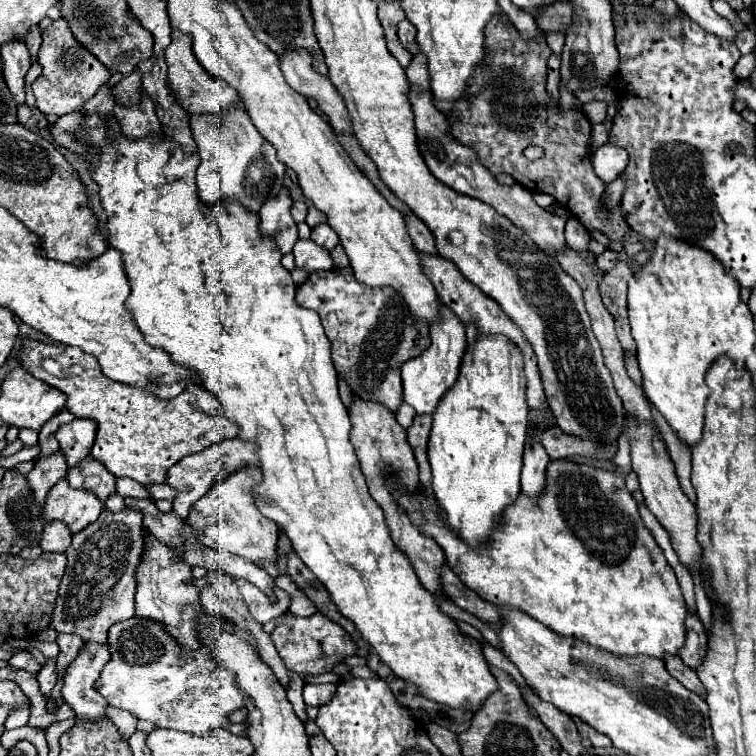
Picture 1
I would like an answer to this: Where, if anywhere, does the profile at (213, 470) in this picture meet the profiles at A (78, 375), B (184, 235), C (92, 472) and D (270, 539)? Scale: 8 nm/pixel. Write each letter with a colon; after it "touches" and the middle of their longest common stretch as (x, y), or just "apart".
A: touches (195, 452)
B: touches (253, 445)
C: apart
D: touches (215, 482)

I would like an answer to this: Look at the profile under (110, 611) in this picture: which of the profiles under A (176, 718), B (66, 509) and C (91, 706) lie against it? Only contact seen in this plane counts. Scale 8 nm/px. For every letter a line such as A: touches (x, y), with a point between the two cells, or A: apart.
A: touches (114, 623)
B: touches (90, 523)
C: touches (95, 642)

